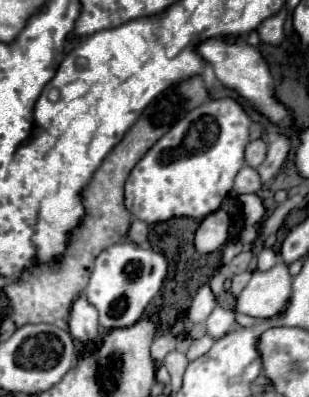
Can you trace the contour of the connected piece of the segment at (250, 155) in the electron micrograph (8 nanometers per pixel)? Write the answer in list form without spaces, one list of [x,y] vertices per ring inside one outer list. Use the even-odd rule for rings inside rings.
[[[261,139],[251,141],[251,143],[245,147],[245,163],[247,163],[249,167],[259,167],[259,165],[263,163],[265,155],[267,155],[267,145],[265,145]]]

